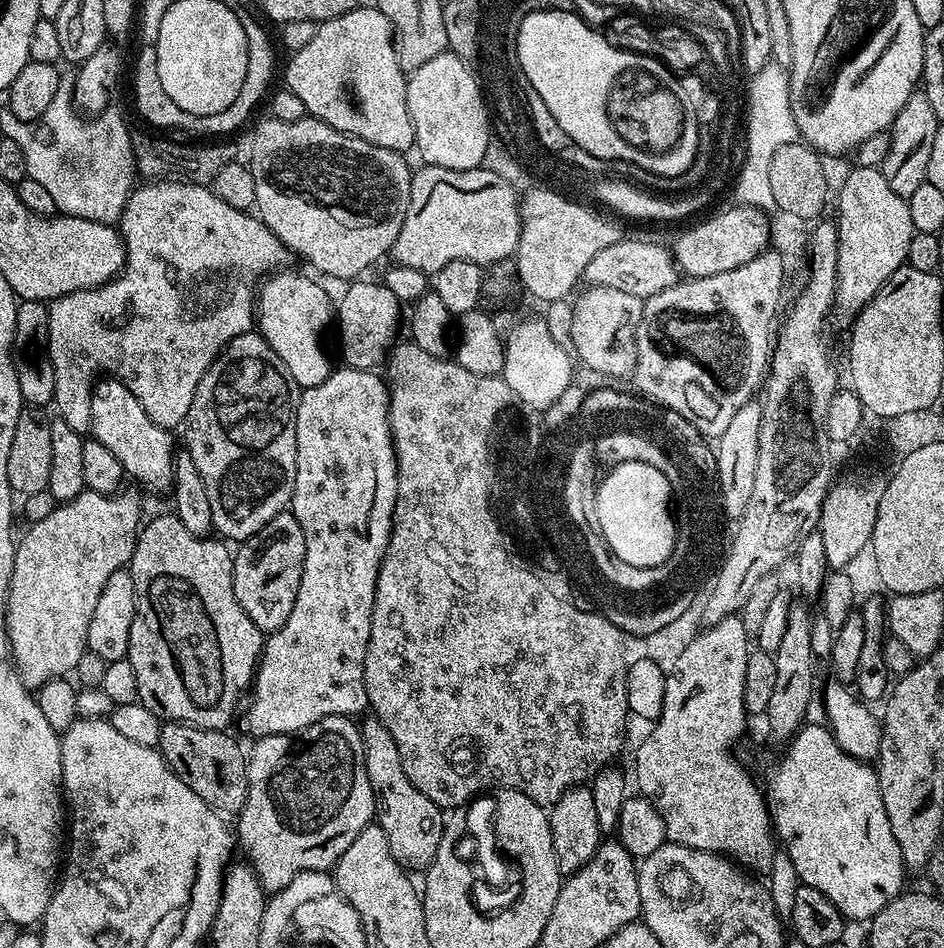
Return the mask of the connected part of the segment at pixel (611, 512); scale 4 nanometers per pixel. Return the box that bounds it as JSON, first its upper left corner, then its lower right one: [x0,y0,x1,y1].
[595,461,677,567]

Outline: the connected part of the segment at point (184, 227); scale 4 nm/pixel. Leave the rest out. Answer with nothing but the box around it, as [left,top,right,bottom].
[48,178,286,434]

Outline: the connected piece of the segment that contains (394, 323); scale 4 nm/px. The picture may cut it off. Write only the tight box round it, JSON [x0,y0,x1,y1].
[334,278,402,370]

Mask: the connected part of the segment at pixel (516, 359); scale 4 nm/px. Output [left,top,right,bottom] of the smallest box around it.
[501,321,573,412]

